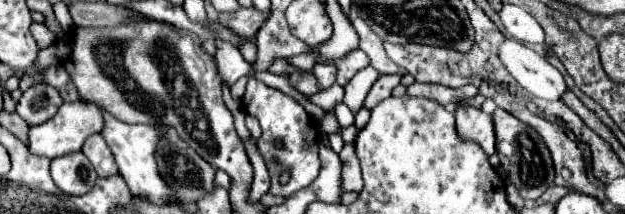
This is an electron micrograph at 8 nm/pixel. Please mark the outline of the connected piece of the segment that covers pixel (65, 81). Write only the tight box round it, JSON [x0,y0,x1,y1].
[43,66,81,102]

